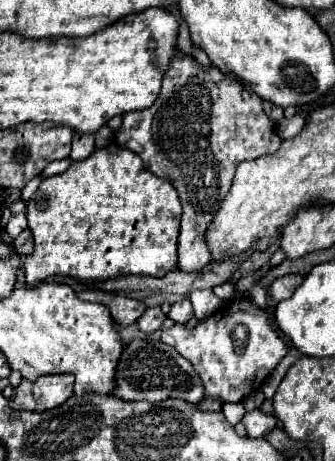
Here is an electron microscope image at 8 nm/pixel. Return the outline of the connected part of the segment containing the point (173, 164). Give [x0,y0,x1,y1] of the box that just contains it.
[115,49,283,271]

